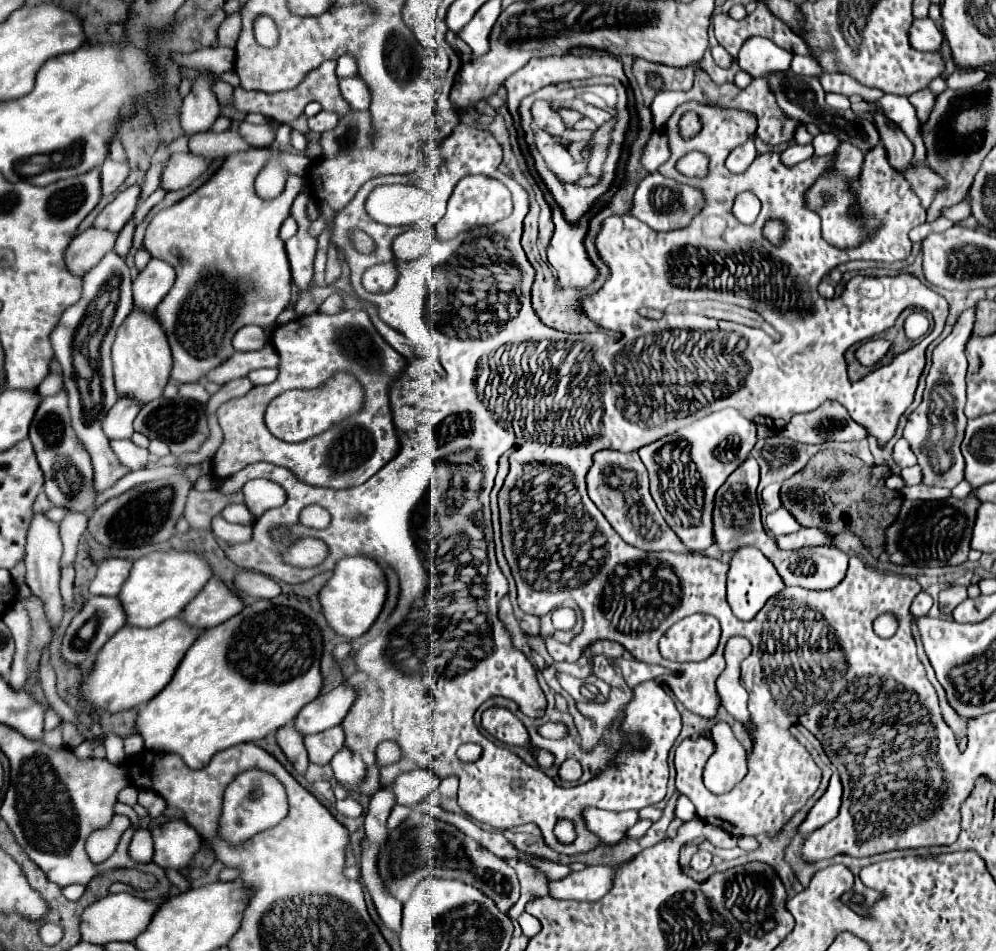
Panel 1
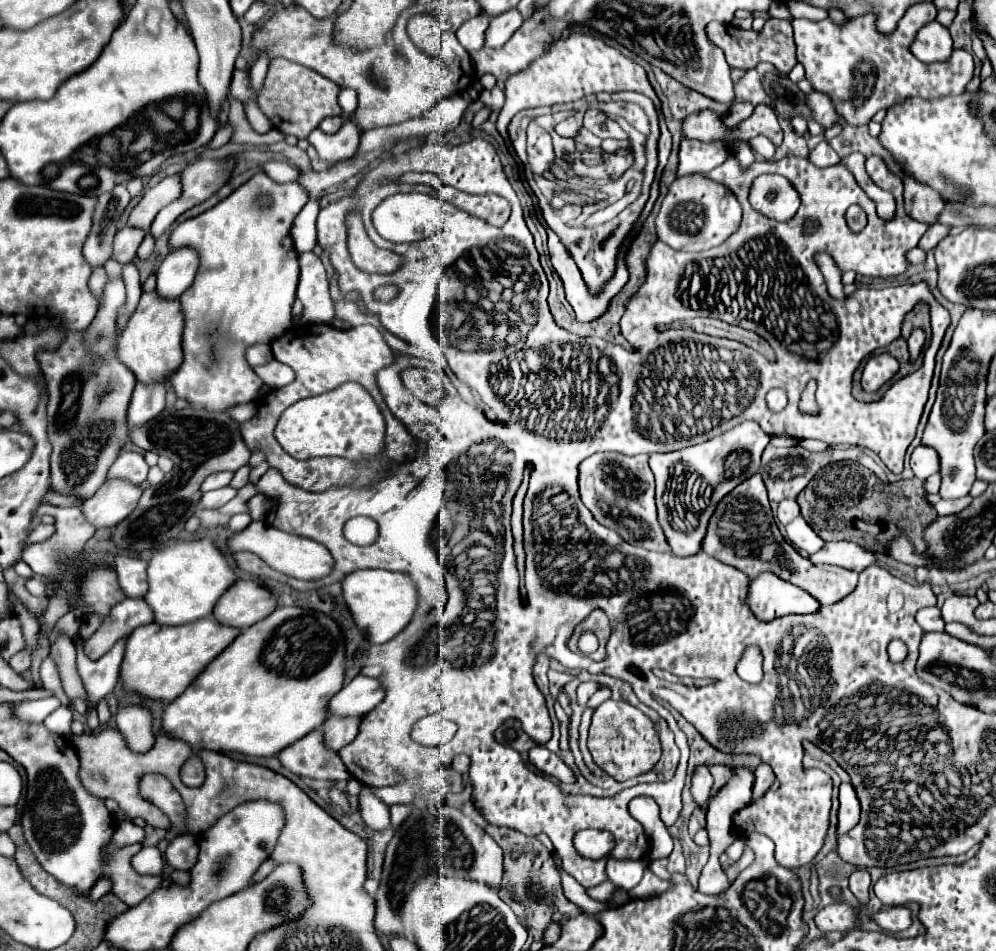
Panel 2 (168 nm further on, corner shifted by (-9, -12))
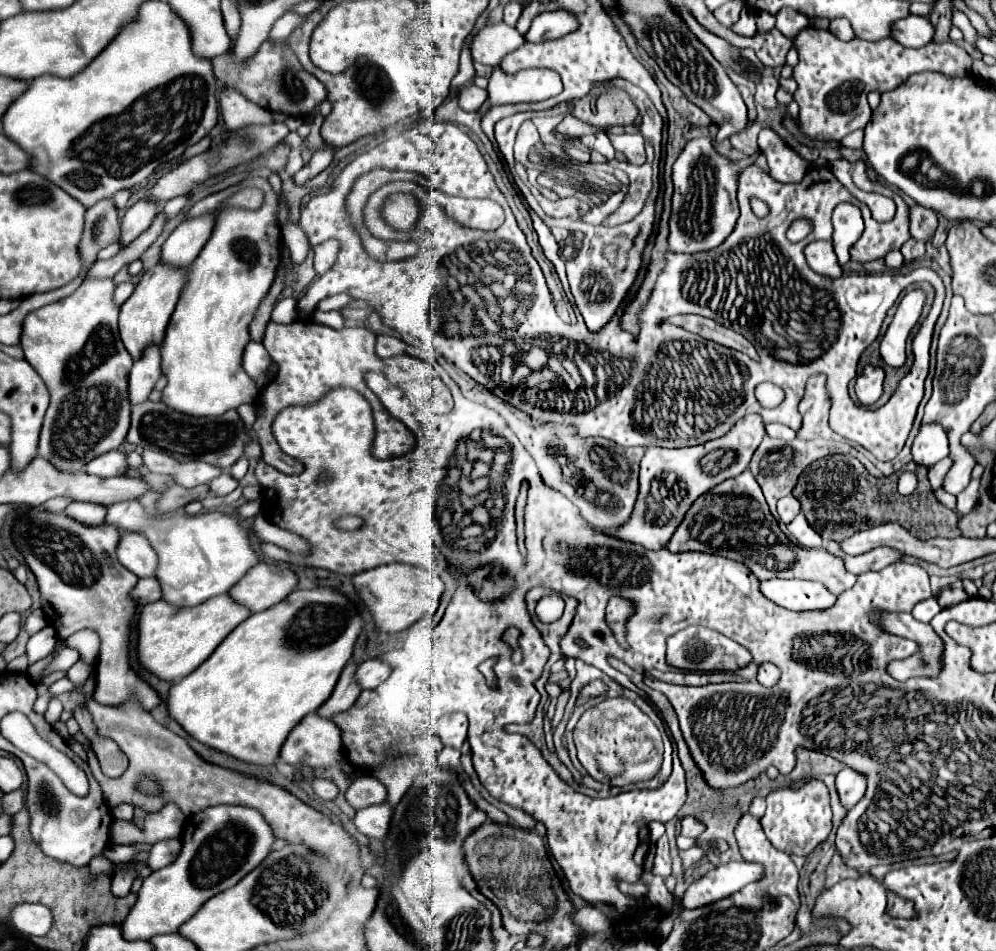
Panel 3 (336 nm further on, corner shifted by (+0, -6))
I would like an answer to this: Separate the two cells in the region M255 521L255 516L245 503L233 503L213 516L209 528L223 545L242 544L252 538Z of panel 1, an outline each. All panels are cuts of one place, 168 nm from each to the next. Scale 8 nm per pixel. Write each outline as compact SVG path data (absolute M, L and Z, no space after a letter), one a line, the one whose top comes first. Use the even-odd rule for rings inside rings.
M245 503L228 504L220 513L222 518L231 523L253 525L256 521Z
M221 513L213 516L209 528L223 545L242 544L252 538L252 525L231 523L222 518Z

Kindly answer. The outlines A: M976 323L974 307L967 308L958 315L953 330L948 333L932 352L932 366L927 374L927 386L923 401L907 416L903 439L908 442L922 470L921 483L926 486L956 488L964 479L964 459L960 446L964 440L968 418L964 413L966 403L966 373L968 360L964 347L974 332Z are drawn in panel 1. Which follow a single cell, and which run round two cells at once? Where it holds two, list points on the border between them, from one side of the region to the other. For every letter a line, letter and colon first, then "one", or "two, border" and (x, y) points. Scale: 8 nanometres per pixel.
A: one

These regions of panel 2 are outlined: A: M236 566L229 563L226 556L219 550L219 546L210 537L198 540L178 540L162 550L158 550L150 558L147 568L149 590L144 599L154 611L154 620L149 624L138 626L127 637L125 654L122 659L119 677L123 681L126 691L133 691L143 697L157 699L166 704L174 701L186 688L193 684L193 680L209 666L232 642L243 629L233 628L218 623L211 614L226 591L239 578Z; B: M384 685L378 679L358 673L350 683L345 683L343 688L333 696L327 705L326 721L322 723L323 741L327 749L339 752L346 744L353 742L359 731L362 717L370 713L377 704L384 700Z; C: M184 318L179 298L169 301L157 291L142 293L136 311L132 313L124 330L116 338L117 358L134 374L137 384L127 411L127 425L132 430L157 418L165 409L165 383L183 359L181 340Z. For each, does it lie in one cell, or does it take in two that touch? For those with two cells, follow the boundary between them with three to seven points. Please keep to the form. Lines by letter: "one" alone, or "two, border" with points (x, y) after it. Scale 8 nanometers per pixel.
A: two, border (210, 615), (199, 617), (196, 620), (180, 625), (162, 625), (152, 621)
B: two, border (328, 716), (345, 716), (361, 717)
C: two, border (137, 382), (151, 383), (165, 382)

